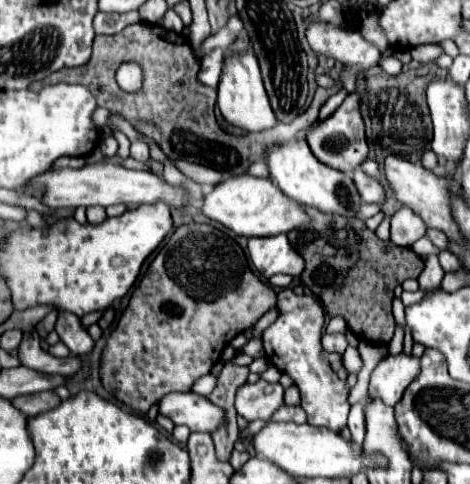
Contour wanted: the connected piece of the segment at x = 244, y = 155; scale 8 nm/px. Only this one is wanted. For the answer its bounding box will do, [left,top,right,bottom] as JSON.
[31,22,343,176]

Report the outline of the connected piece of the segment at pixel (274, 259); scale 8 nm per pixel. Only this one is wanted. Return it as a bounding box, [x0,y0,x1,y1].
[249,234,305,278]

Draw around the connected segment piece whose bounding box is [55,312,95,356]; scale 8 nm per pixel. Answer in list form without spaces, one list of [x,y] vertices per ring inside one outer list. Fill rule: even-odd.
[[[69,312],[58,313],[55,330],[73,354],[79,354],[79,356],[89,354],[93,350],[93,346],[95,346],[93,338],[87,334],[87,330],[81,328],[79,318],[69,314]]]

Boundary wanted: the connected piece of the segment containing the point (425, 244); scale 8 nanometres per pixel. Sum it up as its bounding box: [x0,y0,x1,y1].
[411,238,439,256]

